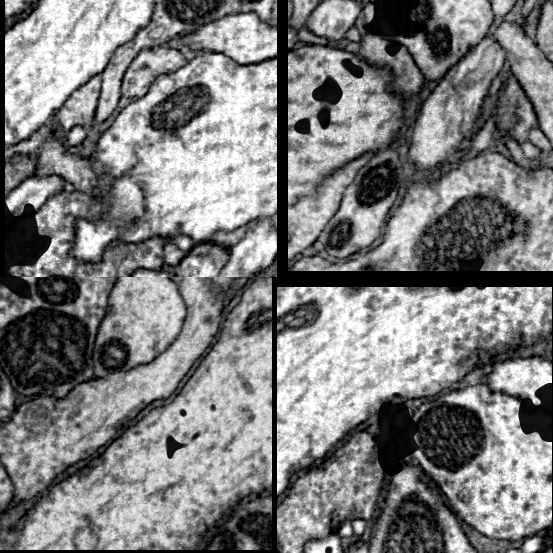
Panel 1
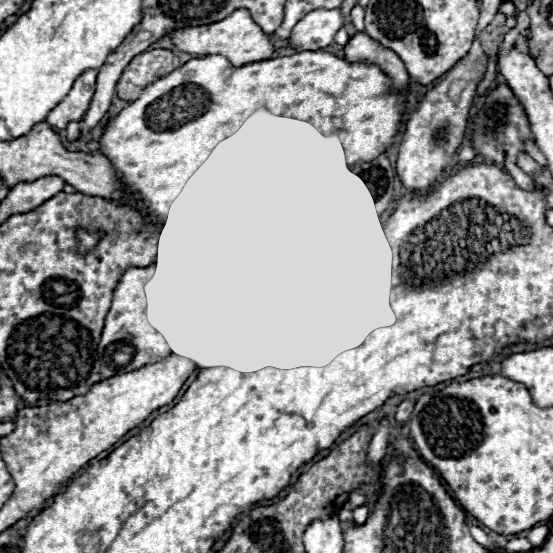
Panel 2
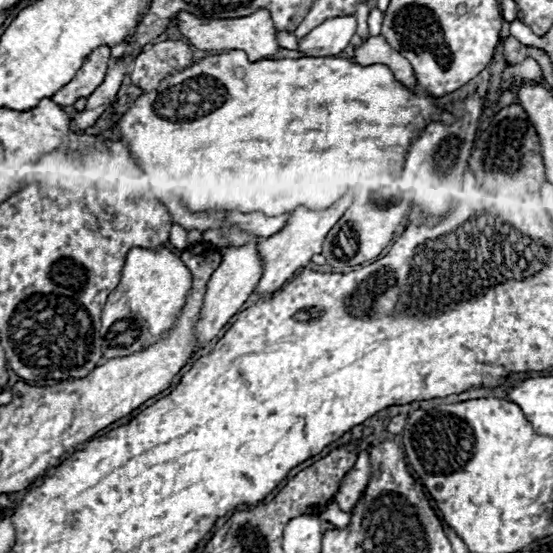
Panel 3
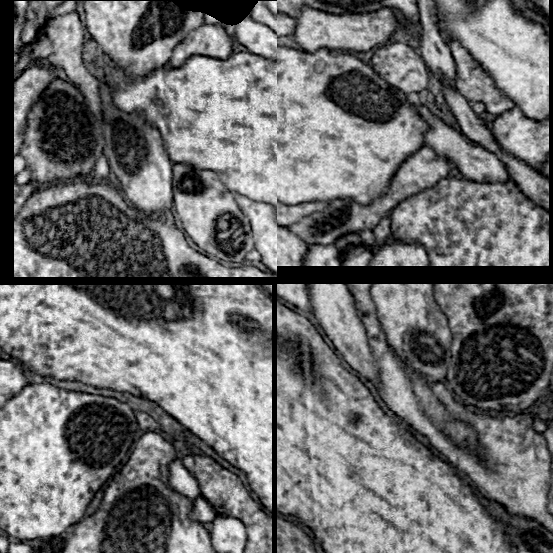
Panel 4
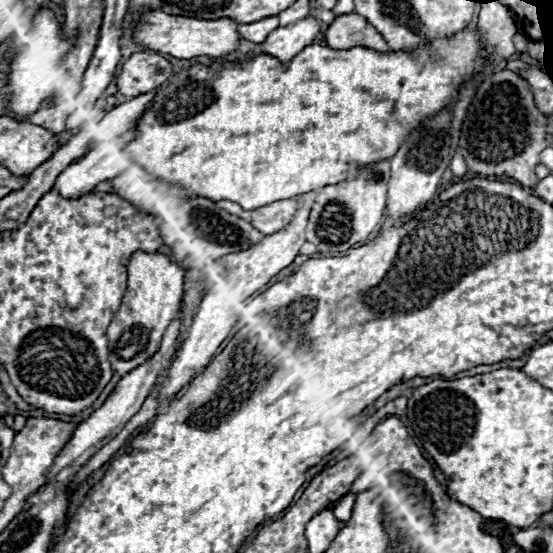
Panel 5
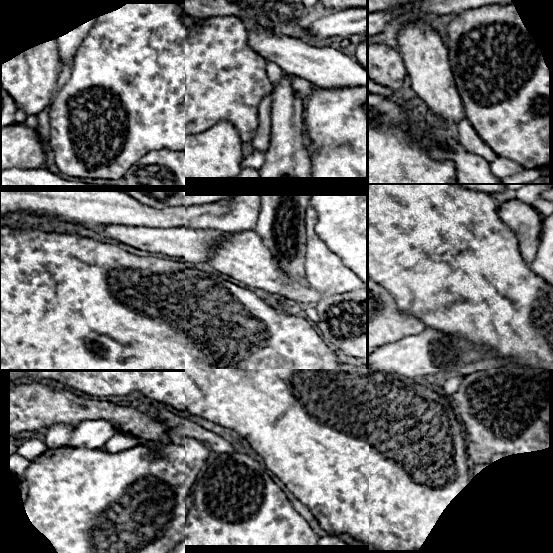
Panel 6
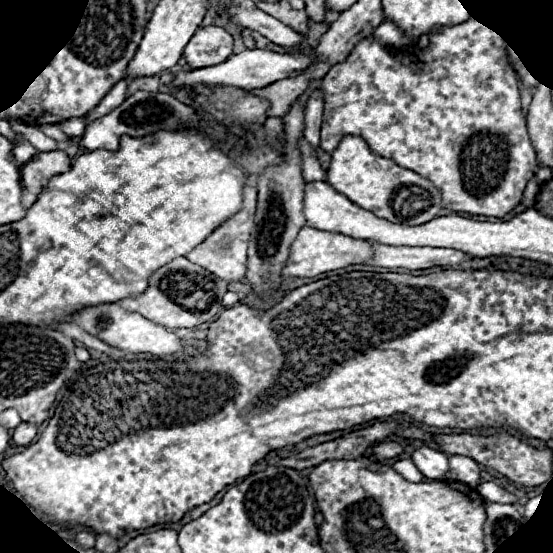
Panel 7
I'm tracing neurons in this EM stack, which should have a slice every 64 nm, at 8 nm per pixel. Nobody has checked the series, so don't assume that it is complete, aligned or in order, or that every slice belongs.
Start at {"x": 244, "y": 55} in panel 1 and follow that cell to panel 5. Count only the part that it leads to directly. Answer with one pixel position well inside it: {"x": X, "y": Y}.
{"x": 185, "y": 38}

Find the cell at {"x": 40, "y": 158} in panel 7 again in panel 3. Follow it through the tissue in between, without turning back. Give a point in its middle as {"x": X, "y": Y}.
{"x": 375, "y": 50}

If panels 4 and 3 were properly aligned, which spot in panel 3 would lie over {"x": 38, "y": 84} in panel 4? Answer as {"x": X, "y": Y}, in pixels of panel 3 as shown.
{"x": 538, "y": 108}

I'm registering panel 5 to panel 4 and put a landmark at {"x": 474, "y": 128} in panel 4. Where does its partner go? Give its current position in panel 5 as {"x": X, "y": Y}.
{"x": 79, "y": 144}

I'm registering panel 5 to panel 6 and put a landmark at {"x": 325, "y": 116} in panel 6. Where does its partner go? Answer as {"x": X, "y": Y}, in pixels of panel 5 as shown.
{"x": 164, "y": 150}

